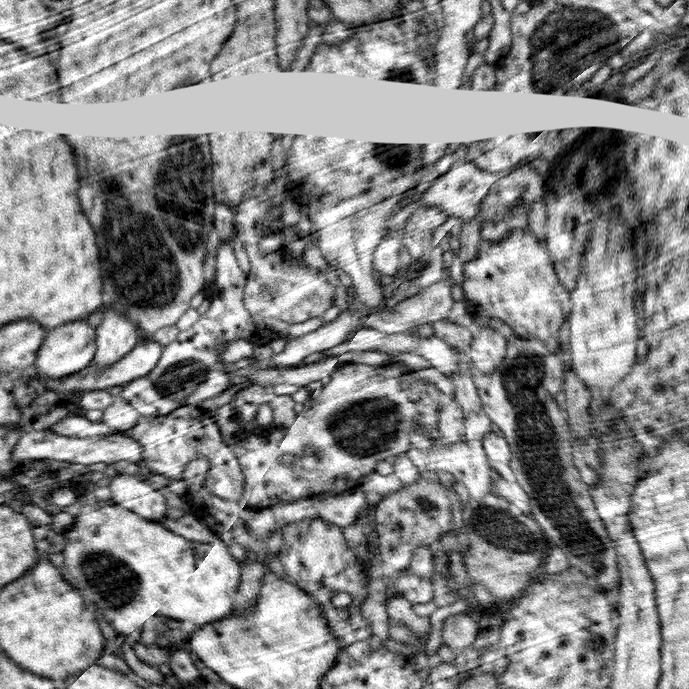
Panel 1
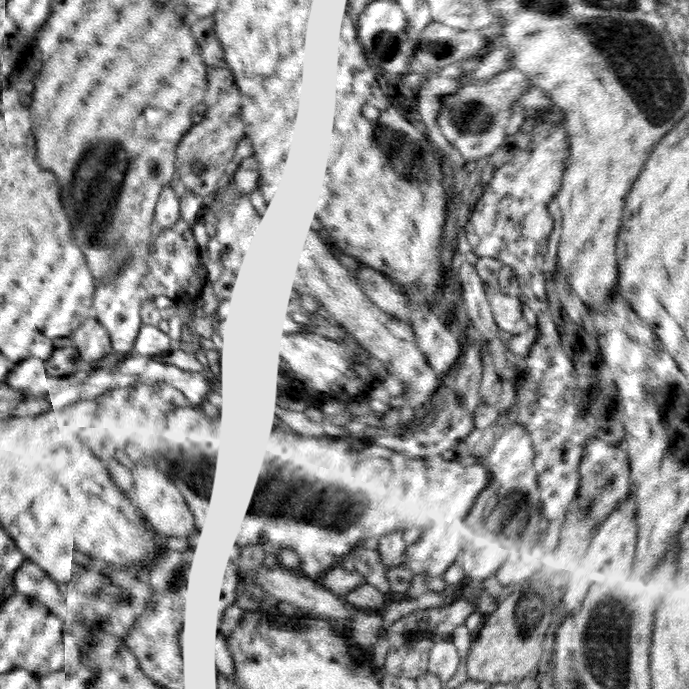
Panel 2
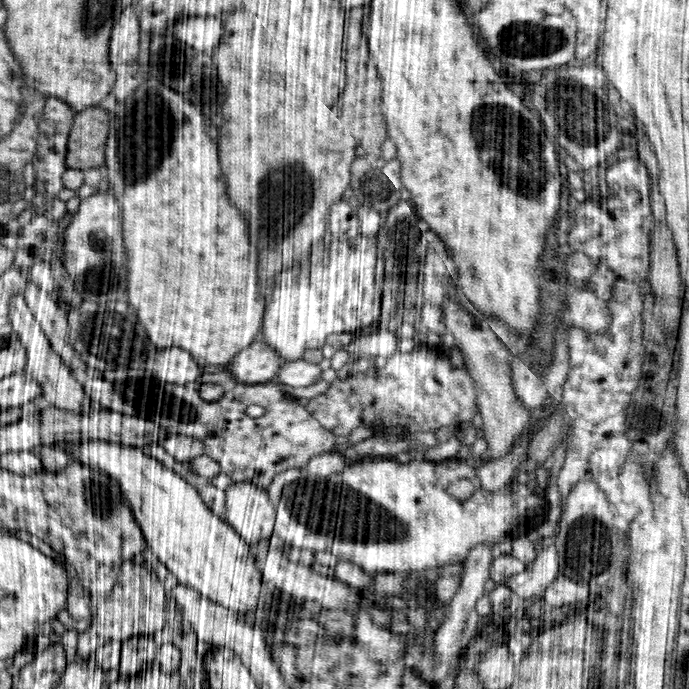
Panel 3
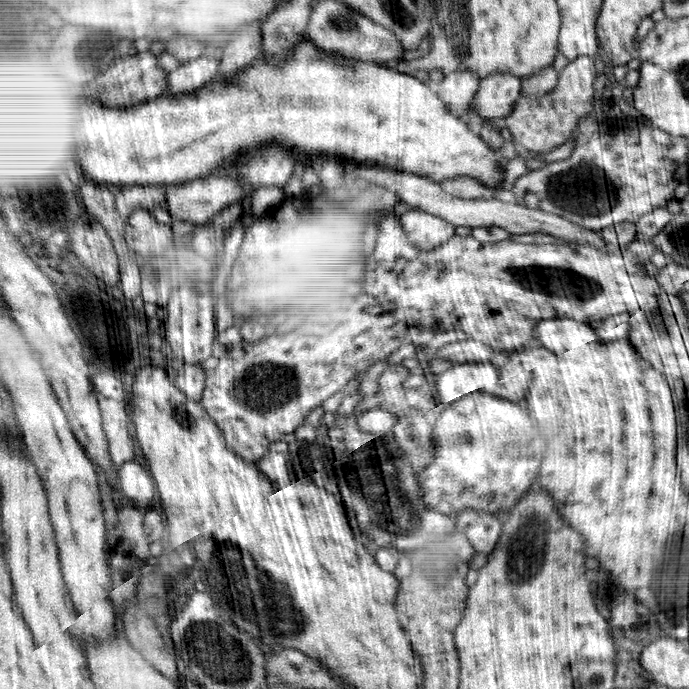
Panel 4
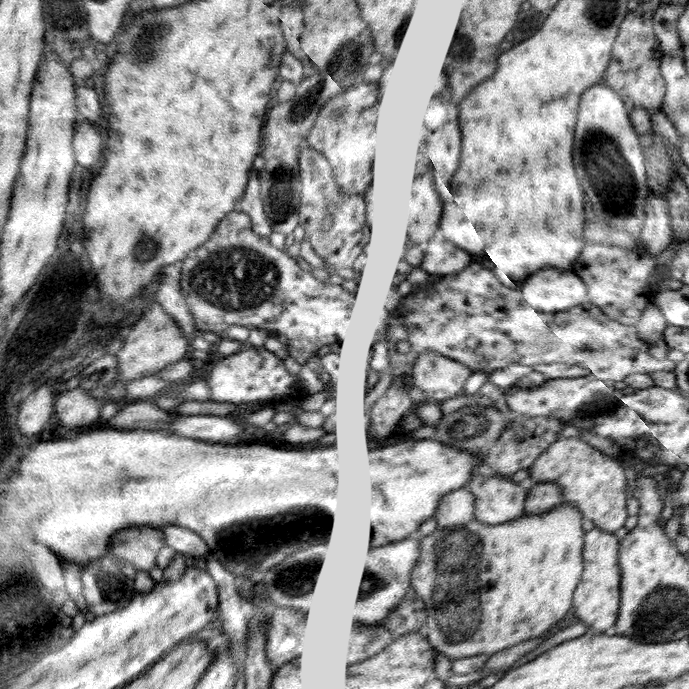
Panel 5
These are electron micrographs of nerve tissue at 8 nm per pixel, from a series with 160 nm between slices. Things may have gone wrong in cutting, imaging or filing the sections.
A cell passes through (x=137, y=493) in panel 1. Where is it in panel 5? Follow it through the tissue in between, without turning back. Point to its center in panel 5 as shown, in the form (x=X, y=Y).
(x=437, y=376)

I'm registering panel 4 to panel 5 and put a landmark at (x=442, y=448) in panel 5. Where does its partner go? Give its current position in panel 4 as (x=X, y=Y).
(x=431, y=165)

